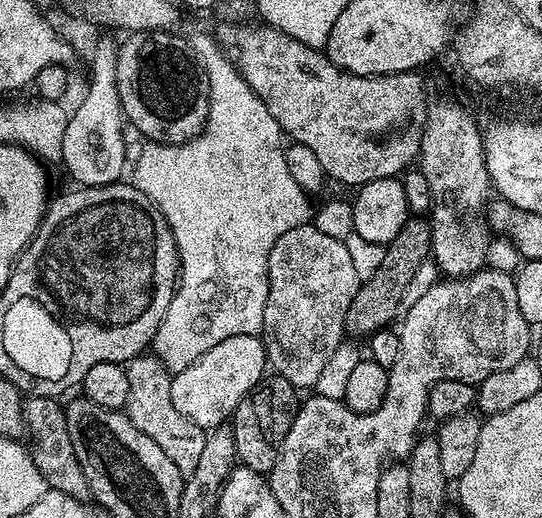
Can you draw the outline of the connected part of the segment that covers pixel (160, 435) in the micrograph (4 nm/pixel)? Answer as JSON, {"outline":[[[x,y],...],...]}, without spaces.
{"outline":[[[142,354],[124,365],[129,383],[129,398],[124,406],[124,413],[129,421],[151,442],[162,448],[163,454],[179,466],[182,478],[189,477],[195,472],[198,459],[202,457],[203,444],[207,435],[206,429],[195,426],[191,418],[183,418],[179,410],[175,410],[175,402],[171,402],[171,382],[173,376],[165,368],[165,363],[156,354]]]}

